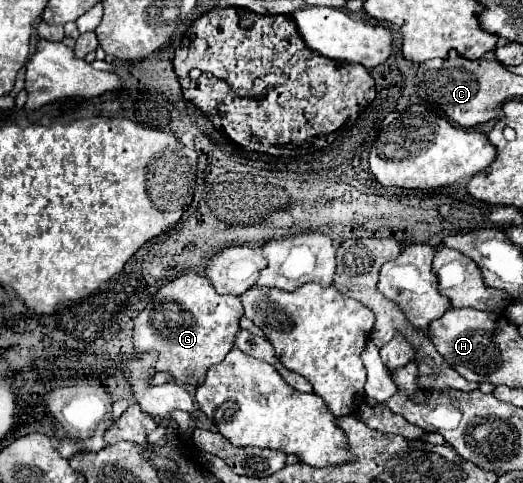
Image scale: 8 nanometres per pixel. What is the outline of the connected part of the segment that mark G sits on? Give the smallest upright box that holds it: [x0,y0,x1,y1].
[135,272,243,386]

